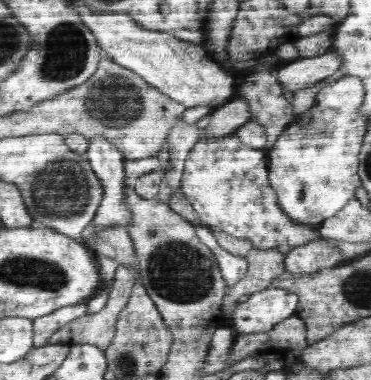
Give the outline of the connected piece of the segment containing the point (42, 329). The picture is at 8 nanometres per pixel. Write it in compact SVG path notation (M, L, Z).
M82 299L73 305L61 306L58 310L52 311L46 316L35 318L33 320L34 347L43 347L48 344L48 338L63 324L76 320L80 315L85 315L88 301L88 299Z

